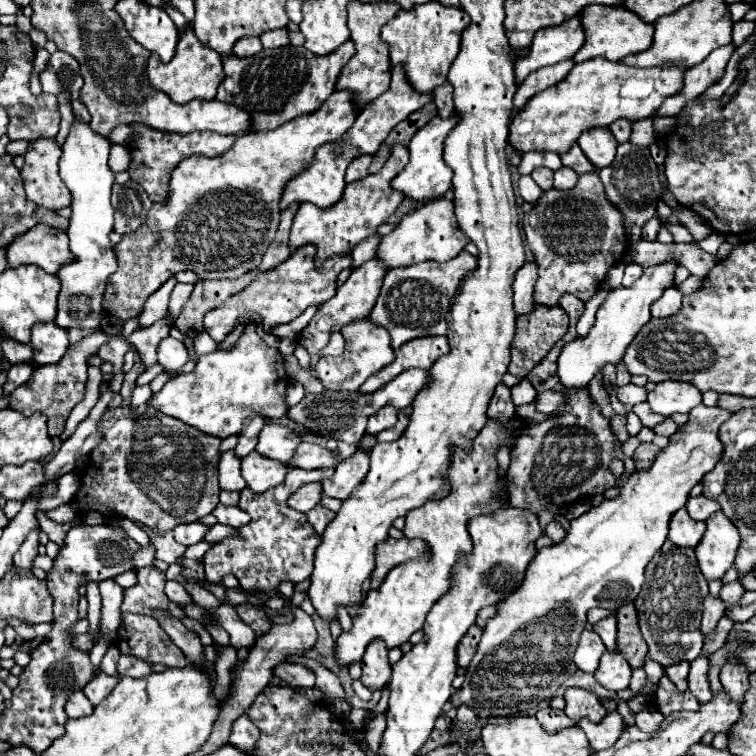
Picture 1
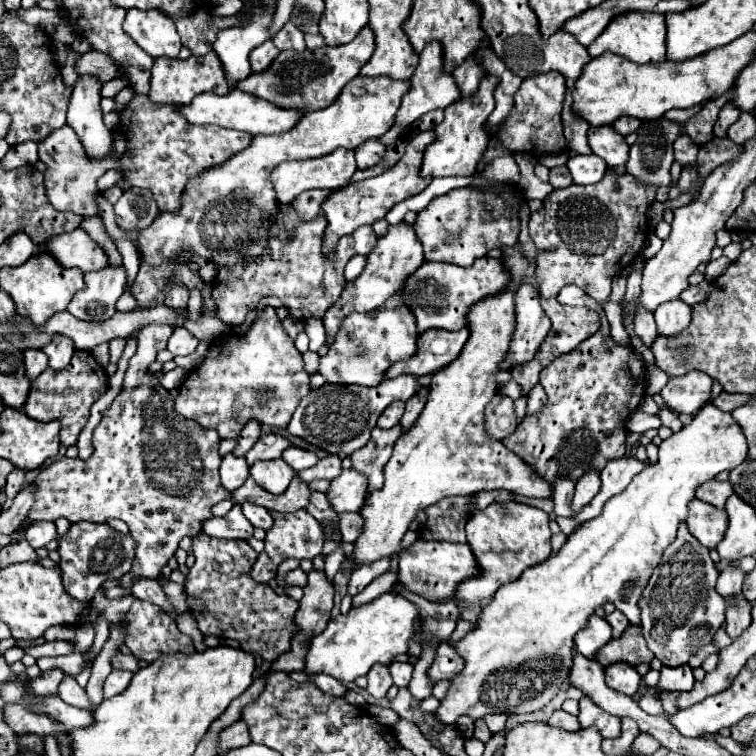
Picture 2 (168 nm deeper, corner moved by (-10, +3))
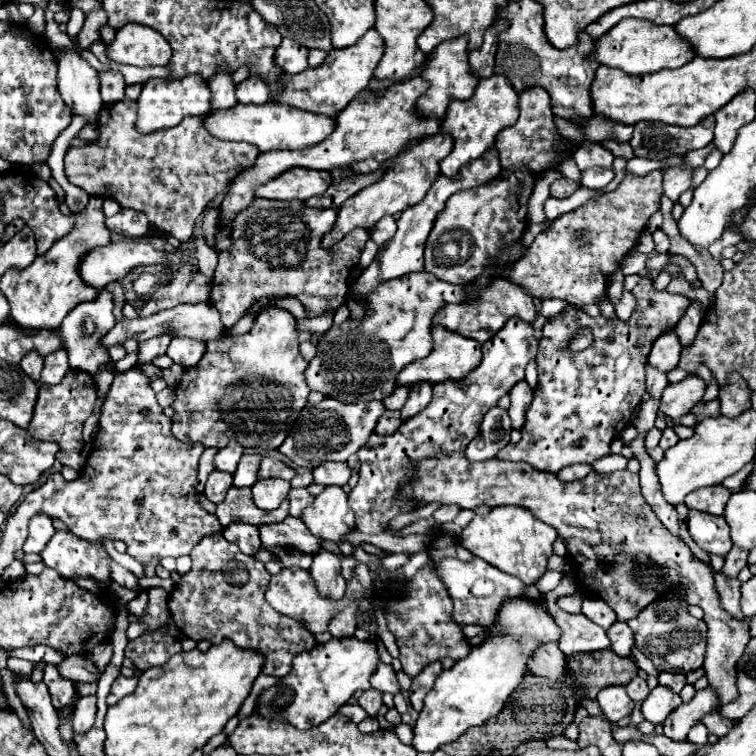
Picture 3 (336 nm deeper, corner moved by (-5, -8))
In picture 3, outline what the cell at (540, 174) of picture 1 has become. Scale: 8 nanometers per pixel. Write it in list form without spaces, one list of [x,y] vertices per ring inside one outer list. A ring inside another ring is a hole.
[[[557,178],[557,180],[551,184],[551,196],[553,196],[553,198],[567,198],[567,196],[571,196],[577,188],[579,188],[579,184],[577,184],[575,180]]]

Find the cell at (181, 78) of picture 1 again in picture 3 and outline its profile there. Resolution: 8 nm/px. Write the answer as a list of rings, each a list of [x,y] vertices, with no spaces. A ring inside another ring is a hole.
[[[185,76],[181,80],[161,80],[151,78],[143,84],[143,90],[137,98],[139,104],[139,118],[137,128],[139,132],[155,132],[163,128],[177,126],[185,116],[205,116],[209,114],[209,84],[201,80],[201,76]]]

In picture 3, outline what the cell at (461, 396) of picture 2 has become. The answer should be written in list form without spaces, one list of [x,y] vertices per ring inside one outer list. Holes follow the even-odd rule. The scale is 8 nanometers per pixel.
[[[453,452],[453,456],[437,456],[437,460],[421,460],[421,464],[417,464],[417,480],[413,480],[413,484],[409,484],[409,488],[403,488],[401,496],[397,496],[397,500],[405,502],[405,504],[413,502],[415,506],[433,504],[433,502],[437,502],[437,504],[457,504],[461,508],[477,508],[481,504],[489,504],[489,506],[521,506],[527,512],[533,512],[533,516],[537,516],[545,524],[553,526],[563,536],[567,552],[579,564],[579,572],[583,576],[583,580],[585,580],[581,584],[585,586],[585,590],[589,594],[599,596],[601,600],[605,600],[615,610],[617,620],[621,620],[621,622],[631,620],[633,616],[637,616],[641,612],[641,608],[645,608],[657,596],[661,596],[669,588],[681,584],[685,588],[687,602],[697,604],[697,606],[703,608],[703,612],[705,612],[703,620],[709,626],[707,656],[705,656],[705,664],[703,664],[705,674],[709,678],[709,686],[719,694],[721,704],[731,702],[733,696],[737,696],[735,670],[737,670],[737,660],[741,658],[741,654],[743,654],[743,650],[745,650],[745,646],[749,642],[749,626],[747,626],[747,622],[743,624],[743,622],[733,620],[717,604],[719,596],[717,596],[717,590],[715,590],[715,584],[713,584],[711,566],[697,560],[691,554],[691,550],[687,548],[687,544],[681,542],[679,538],[675,538],[673,534],[669,534],[669,530],[657,520],[653,510],[649,508],[649,504],[645,504],[645,498],[641,496],[639,474],[631,474],[627,470],[613,472],[613,474],[591,472],[585,480],[565,484],[555,474],[537,472],[529,464],[505,462],[505,460],[499,460],[499,458],[483,460],[483,462],[471,462],[471,460],[467,460],[467,456],[463,452]],[[597,560],[605,560],[613,568],[609,572],[601,572],[597,568]]]

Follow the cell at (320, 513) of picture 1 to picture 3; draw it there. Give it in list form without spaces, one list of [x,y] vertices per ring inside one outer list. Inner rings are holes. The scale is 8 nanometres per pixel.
[[[293,488],[289,492],[289,502],[291,502],[289,514],[295,518],[301,518],[301,512],[313,502],[313,496],[305,488]]]

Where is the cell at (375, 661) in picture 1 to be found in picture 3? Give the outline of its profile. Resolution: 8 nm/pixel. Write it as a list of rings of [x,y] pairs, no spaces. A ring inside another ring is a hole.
[[[369,688],[369,690],[365,690],[365,692],[359,696],[357,704],[359,704],[369,716],[377,716],[377,714],[379,714],[379,708],[383,706],[383,692],[377,692],[375,688]]]

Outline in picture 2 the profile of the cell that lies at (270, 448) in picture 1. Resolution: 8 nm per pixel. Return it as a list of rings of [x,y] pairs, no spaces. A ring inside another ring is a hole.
[[[264,433],[264,435],[260,435],[260,439],[254,443],[254,447],[244,457],[246,457],[248,467],[252,467],[256,461],[278,459],[282,455],[282,451],[288,447],[290,447],[290,441],[284,439],[282,435]]]

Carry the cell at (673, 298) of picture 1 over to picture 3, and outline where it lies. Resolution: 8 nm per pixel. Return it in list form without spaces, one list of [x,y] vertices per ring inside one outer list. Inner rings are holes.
[[[671,328],[665,330],[661,336],[657,336],[657,340],[651,346],[647,362],[663,372],[669,372],[677,366],[679,354],[681,354],[681,344],[677,344],[677,336],[673,336],[673,328]]]

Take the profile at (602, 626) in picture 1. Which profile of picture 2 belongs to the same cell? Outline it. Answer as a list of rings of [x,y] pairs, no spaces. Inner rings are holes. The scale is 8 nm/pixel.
[[[614,611],[610,615],[606,615],[606,621],[612,625],[612,631],[614,631],[614,637],[620,637],[624,633],[624,629],[628,627],[628,621],[624,617],[622,611]]]

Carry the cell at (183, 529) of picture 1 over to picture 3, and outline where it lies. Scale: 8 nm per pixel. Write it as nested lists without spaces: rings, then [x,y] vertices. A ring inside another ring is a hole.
[[[229,524],[229,528],[223,528],[223,536],[225,536],[225,540],[237,544],[241,548],[241,552],[251,554],[251,556],[261,546],[257,526],[249,526],[249,524]]]

